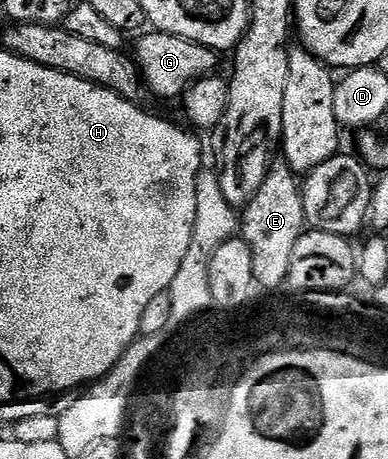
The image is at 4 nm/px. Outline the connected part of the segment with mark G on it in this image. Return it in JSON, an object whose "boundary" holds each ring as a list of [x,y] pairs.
{"boundary":[[[152,29],[151,34],[143,32],[138,35],[139,43],[135,46],[133,61],[139,68],[142,81],[159,98],[182,99],[183,93],[201,78],[214,75],[219,66],[220,55],[196,42],[173,36],[164,30]]]}

